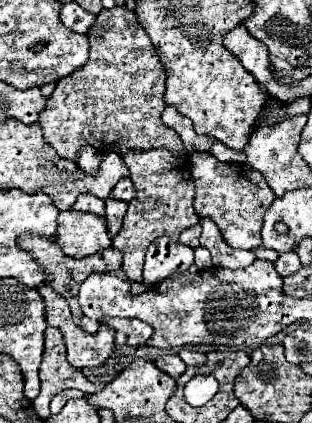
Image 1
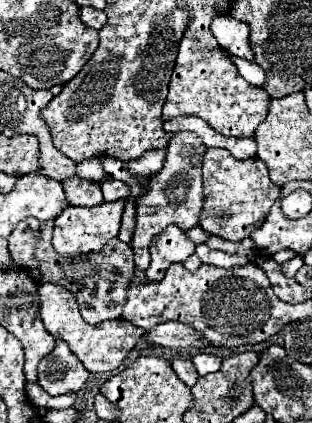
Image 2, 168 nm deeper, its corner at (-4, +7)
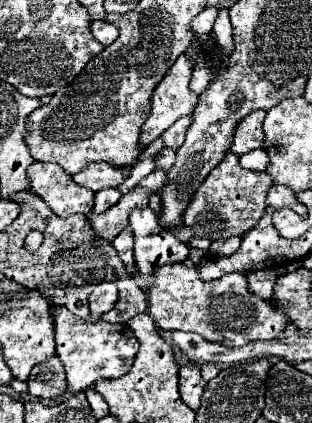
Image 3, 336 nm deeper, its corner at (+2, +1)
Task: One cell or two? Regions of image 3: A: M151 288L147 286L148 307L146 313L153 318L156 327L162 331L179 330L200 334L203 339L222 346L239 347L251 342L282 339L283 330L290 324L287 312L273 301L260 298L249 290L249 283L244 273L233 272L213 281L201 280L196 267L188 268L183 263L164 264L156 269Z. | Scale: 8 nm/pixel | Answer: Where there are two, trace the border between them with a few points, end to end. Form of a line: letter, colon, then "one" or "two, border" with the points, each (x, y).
A: one

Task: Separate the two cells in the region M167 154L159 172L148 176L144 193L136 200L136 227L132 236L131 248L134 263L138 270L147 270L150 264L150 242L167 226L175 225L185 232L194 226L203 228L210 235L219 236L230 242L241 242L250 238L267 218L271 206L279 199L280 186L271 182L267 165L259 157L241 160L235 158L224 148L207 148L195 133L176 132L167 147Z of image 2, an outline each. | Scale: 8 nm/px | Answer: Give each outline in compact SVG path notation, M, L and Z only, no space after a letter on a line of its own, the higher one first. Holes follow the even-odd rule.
M176 132L169 141L163 167L159 172L148 176L144 193L136 200L136 227L130 244L138 270L147 270L151 260L150 242L167 226L175 225L183 232L198 226L205 198L202 165L207 149L203 140L195 133Z
M208 148L202 165L204 201L198 226L210 235L230 242L250 238L279 199L280 186L271 182L267 165L259 157L241 160L224 148Z

